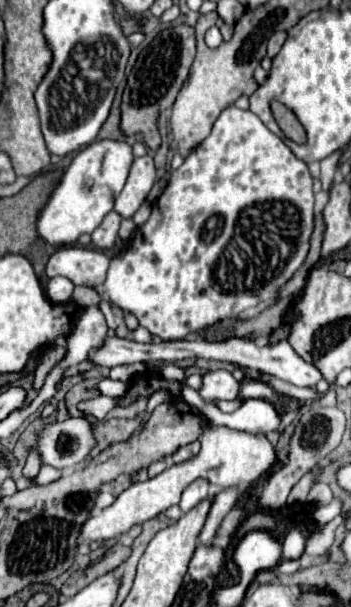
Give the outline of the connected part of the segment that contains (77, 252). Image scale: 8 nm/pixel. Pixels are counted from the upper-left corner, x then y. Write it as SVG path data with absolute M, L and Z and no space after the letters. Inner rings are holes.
M68 246L56 250L46 268L48 276L66 276L76 286L96 288L104 282L110 258L102 250L82 248L82 246Z

